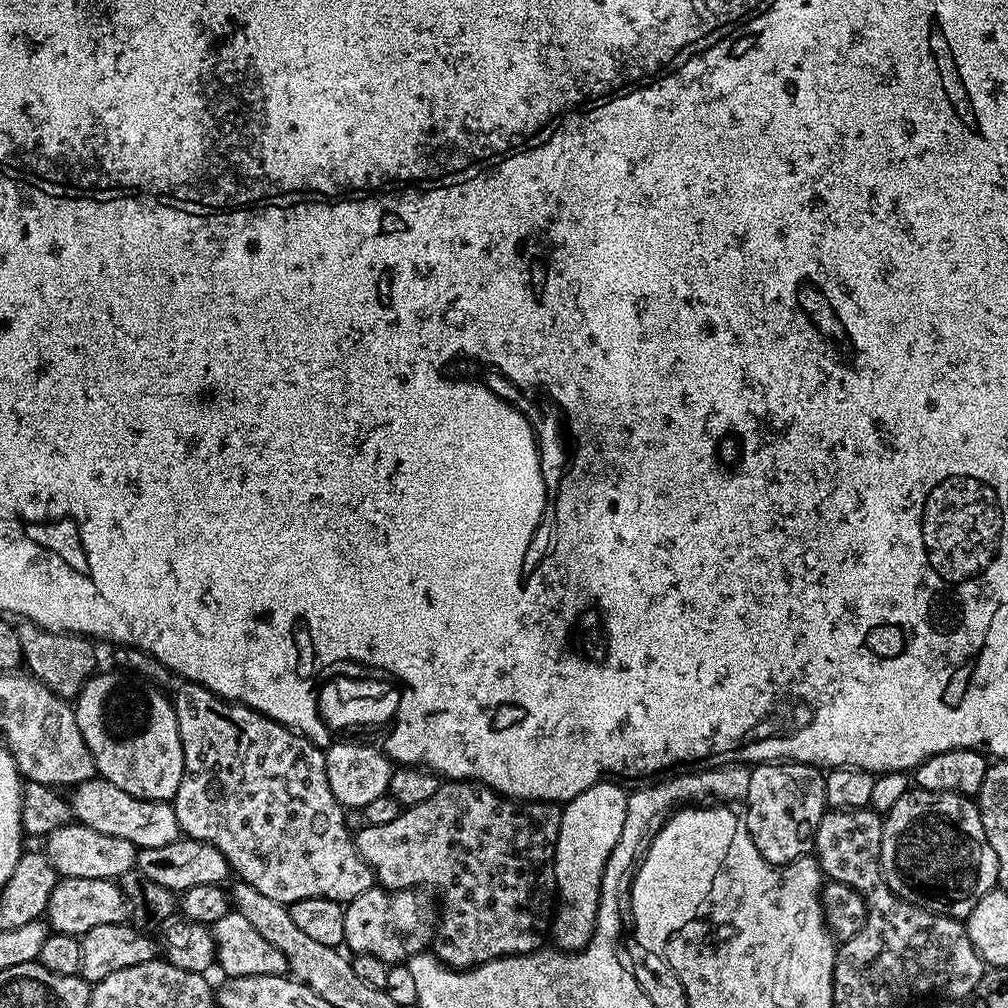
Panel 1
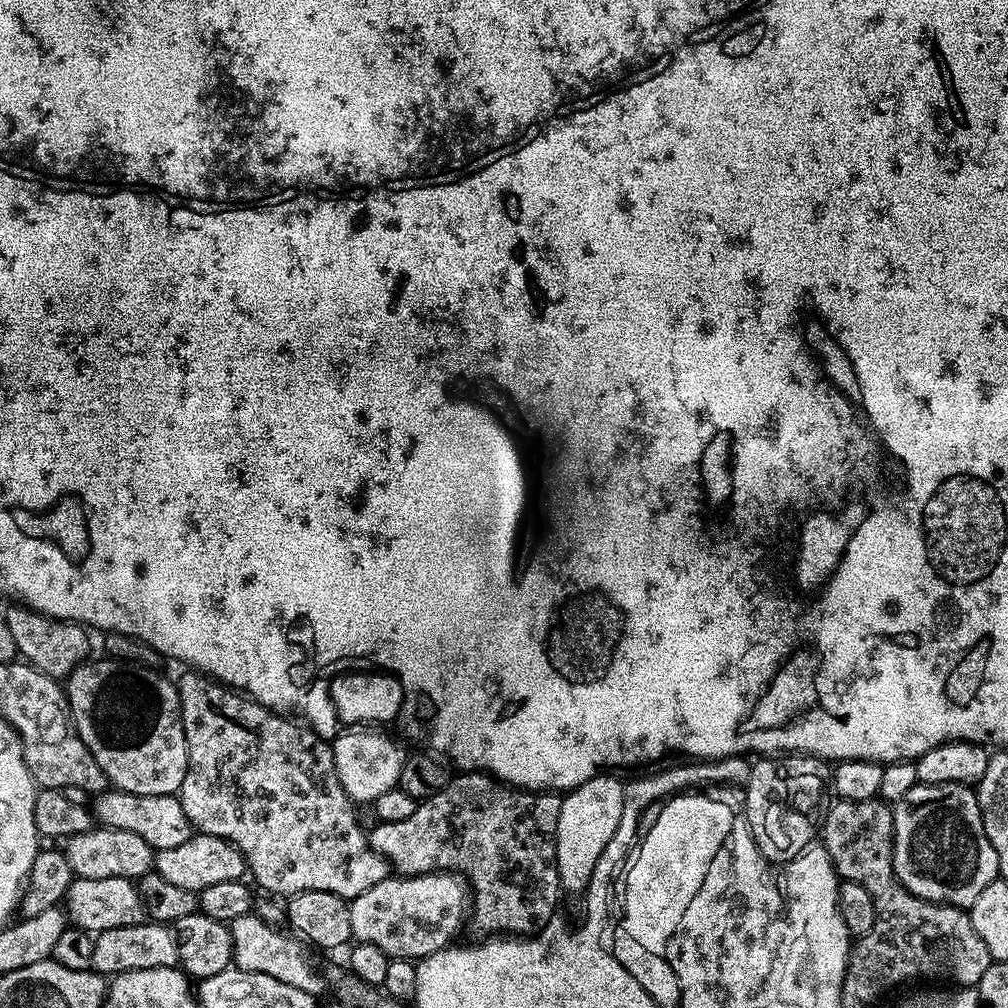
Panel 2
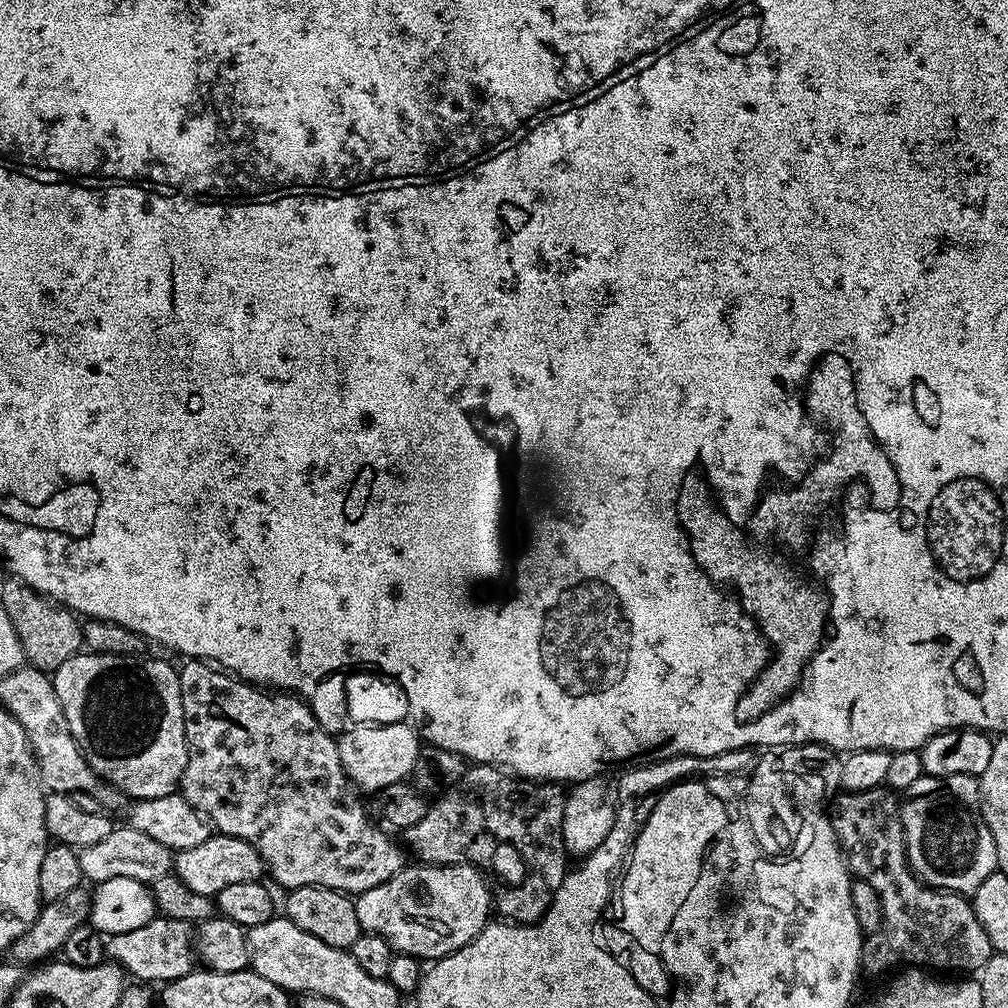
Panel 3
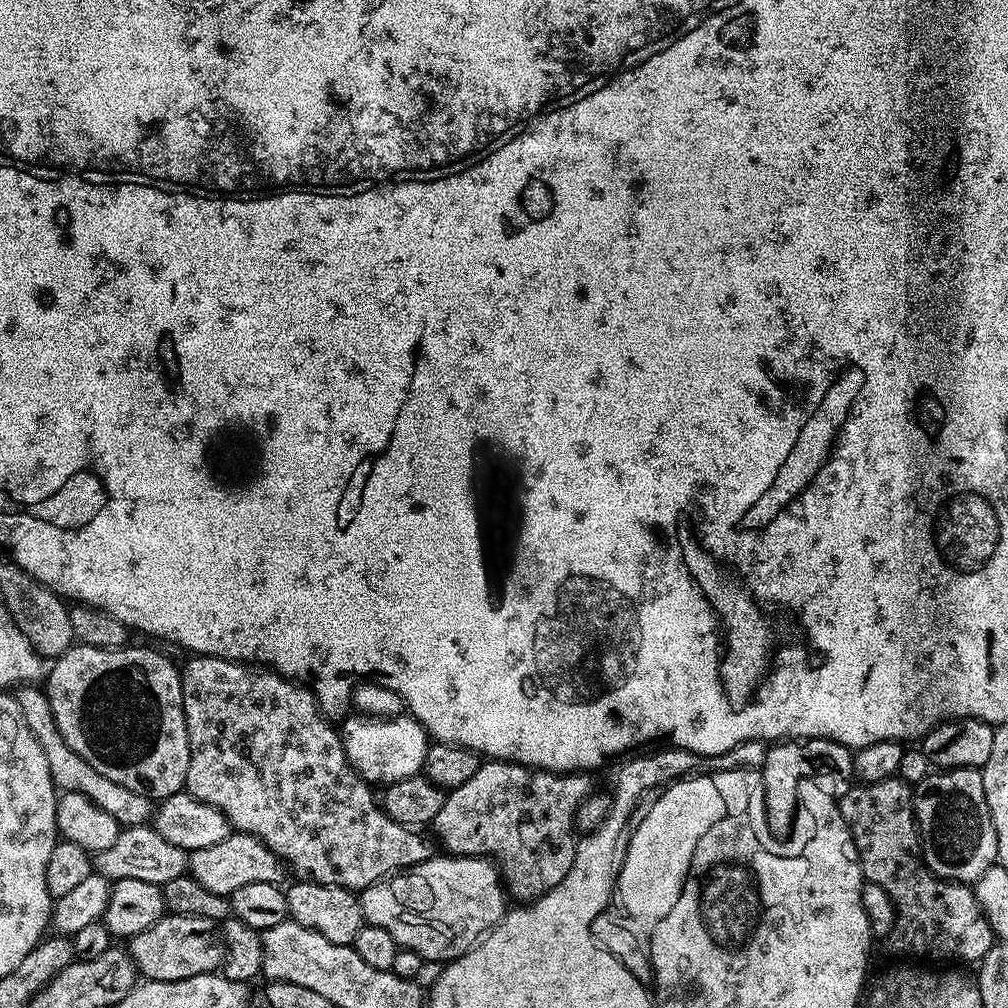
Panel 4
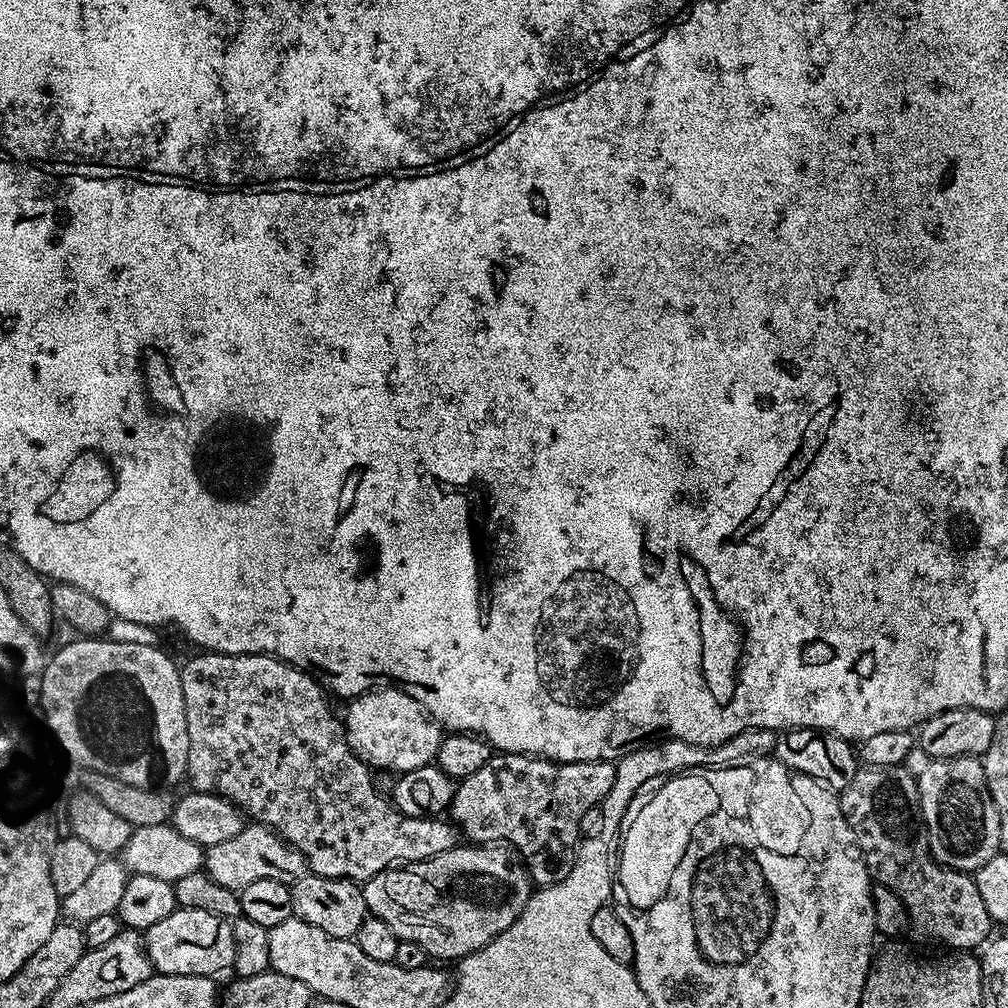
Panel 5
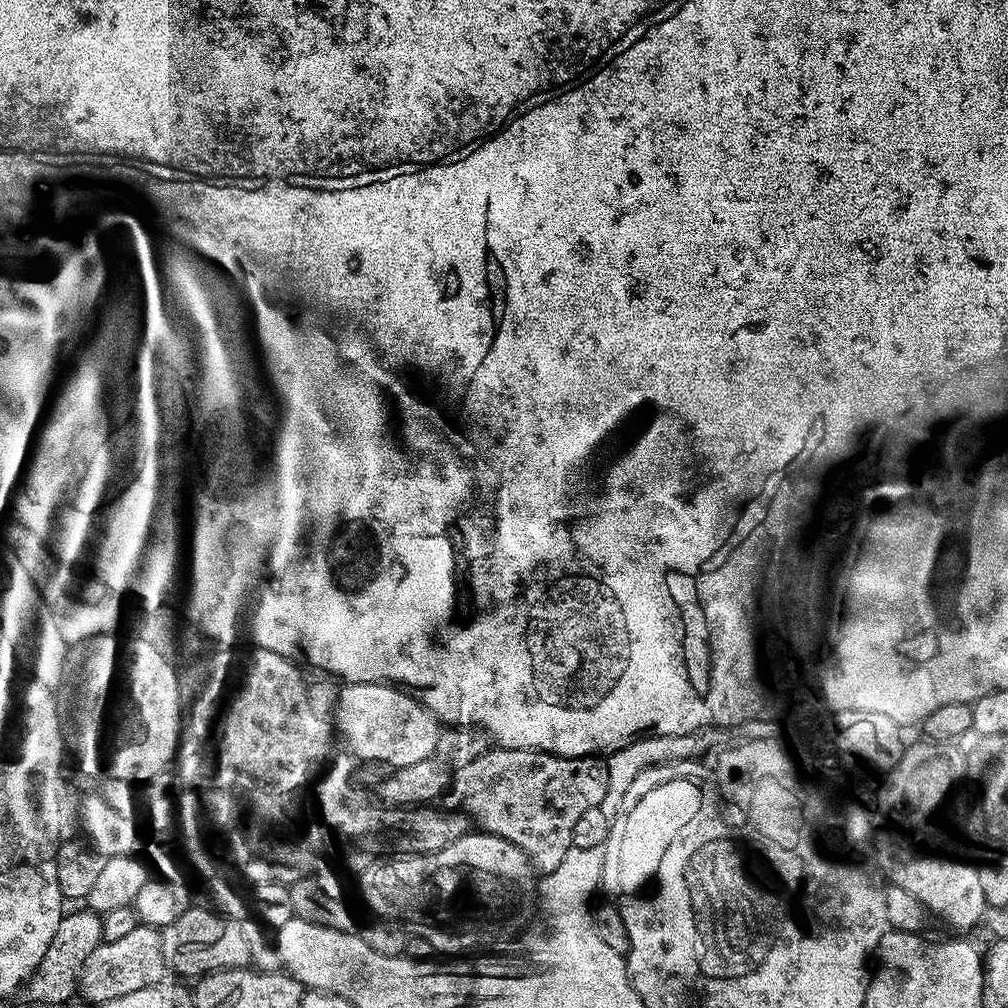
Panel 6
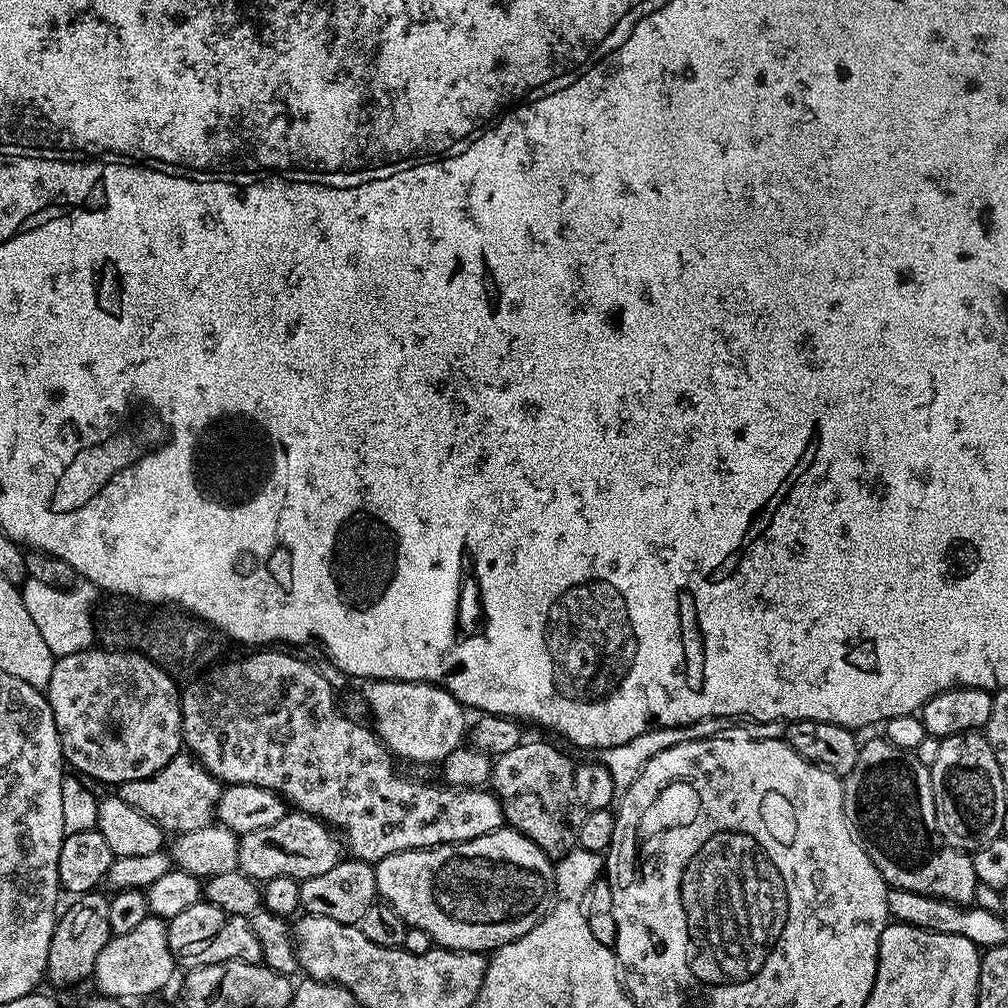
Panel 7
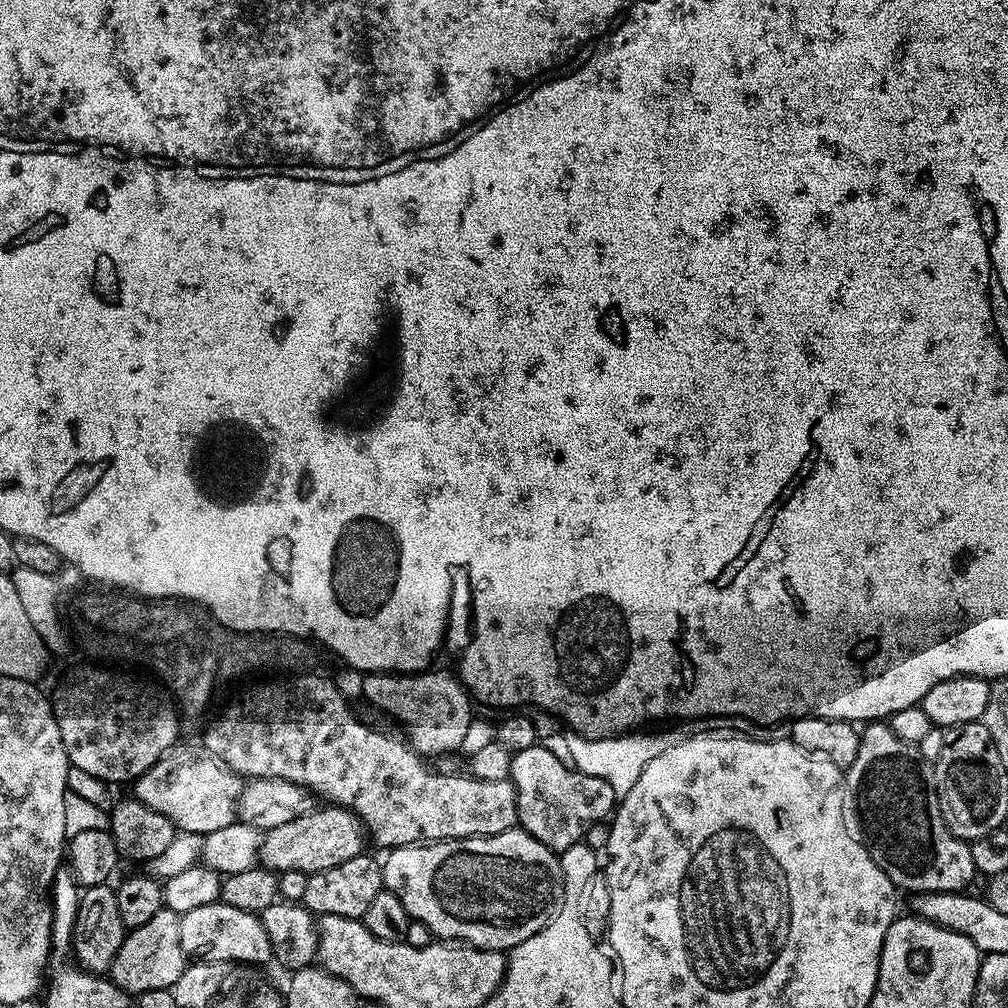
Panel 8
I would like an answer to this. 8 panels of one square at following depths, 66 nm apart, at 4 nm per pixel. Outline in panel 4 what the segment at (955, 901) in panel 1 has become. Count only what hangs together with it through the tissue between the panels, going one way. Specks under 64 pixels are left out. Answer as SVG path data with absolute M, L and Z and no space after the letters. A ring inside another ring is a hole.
M945 768L929 772L921 784L915 785L912 794L912 811L916 814L916 829L920 831L920 854L924 864L935 876L944 880L956 880L971 885L987 868L997 863L998 838L990 810L986 806L986 794L982 771L978 768Z

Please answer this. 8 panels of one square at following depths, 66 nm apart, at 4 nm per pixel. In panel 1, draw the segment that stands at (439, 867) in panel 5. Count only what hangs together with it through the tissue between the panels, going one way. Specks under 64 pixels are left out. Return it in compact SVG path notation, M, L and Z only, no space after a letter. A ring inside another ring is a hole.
M374 886L348 901L344 909L347 951L358 956L370 954L374 958L382 958L390 966L425 951L436 935L438 912L434 904L432 909L431 902L420 894L416 890L389 890Z

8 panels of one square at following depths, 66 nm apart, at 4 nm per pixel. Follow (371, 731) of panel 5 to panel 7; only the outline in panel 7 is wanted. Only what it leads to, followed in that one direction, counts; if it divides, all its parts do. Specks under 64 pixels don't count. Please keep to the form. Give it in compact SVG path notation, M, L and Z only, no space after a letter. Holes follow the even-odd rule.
M369 680L363 687L364 700L372 711L371 723L374 725L374 731L379 736L380 743L392 753L393 757L400 759L401 756L404 760L417 760L420 764L428 764L431 760L442 762L446 754L461 747L466 736L466 723L464 724L466 712L444 687L407 680Z

